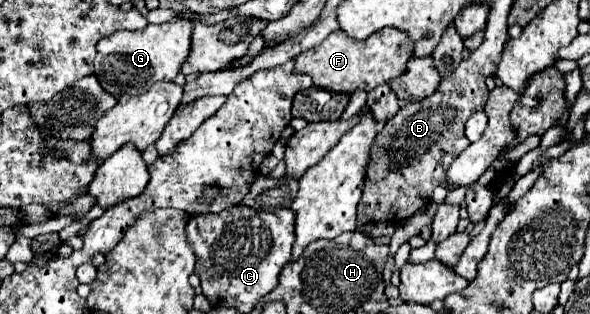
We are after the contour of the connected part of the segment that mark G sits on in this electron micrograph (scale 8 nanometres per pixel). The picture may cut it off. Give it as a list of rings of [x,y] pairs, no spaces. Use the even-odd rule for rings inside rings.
[[[175,20],[165,24],[147,24],[143,30],[119,30],[109,38],[101,38],[95,56],[95,76],[103,90],[113,96],[141,94],[155,82],[173,80],[179,74],[179,66],[191,52],[193,24],[189,20]]]

